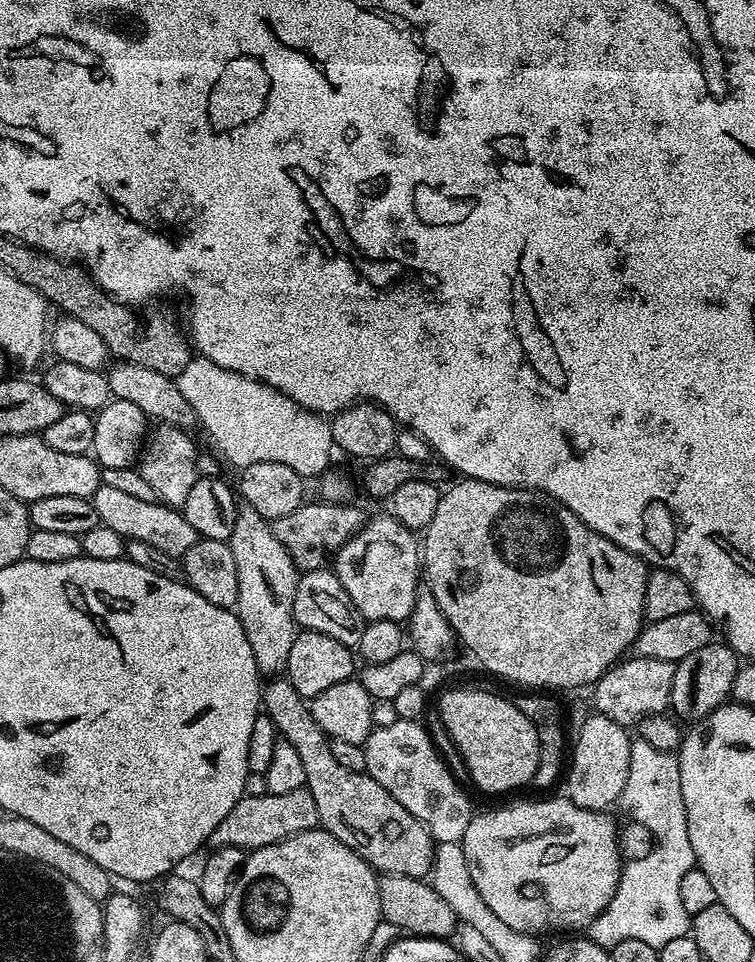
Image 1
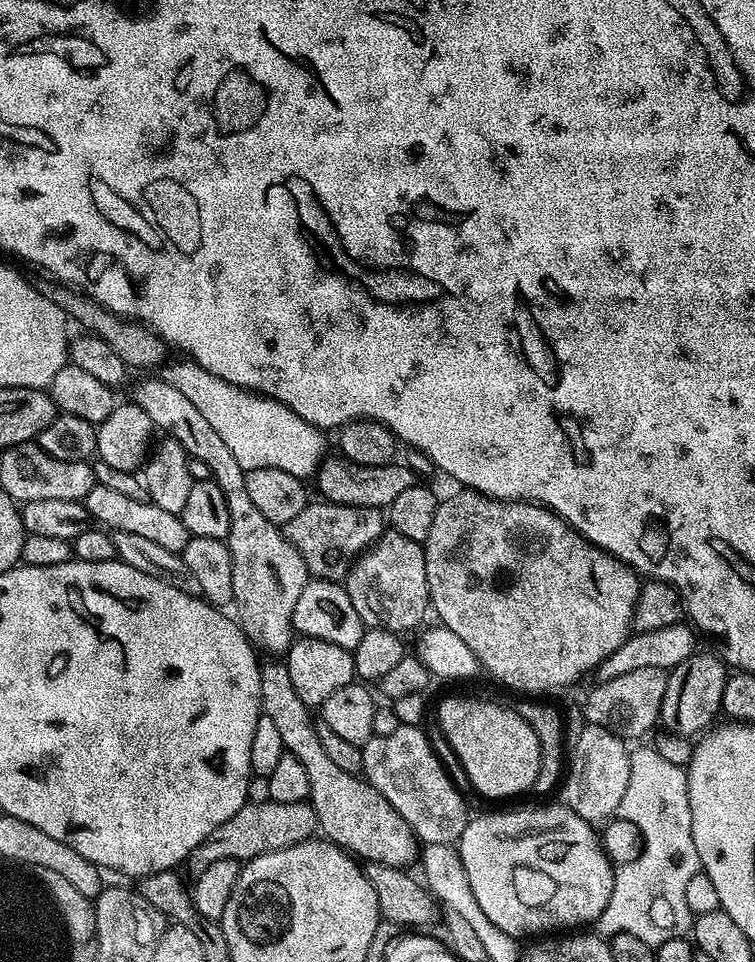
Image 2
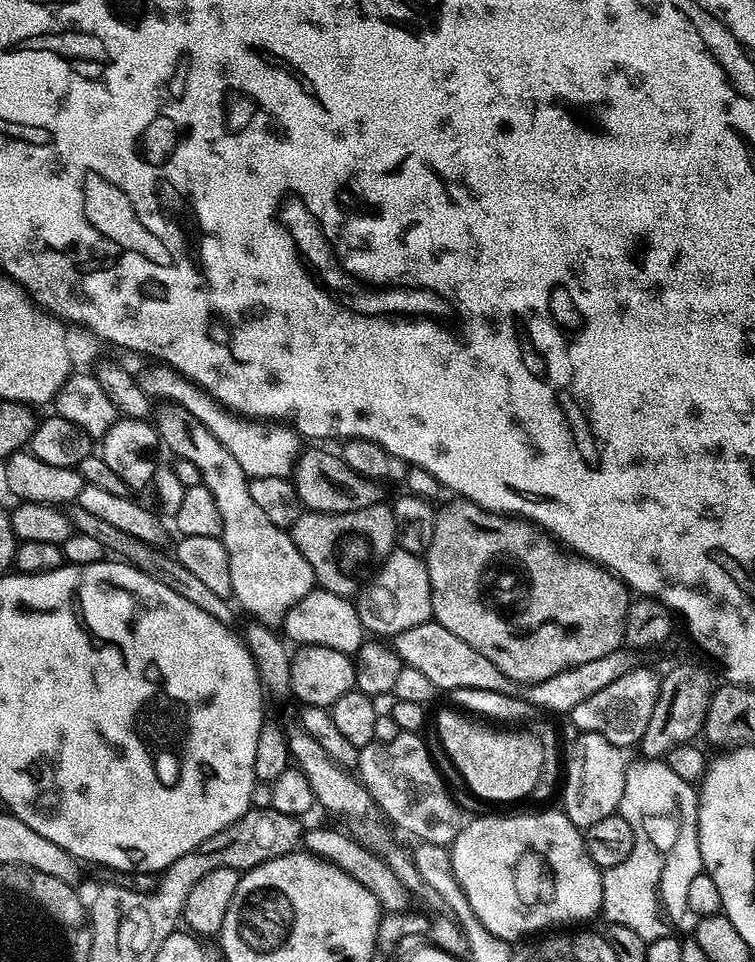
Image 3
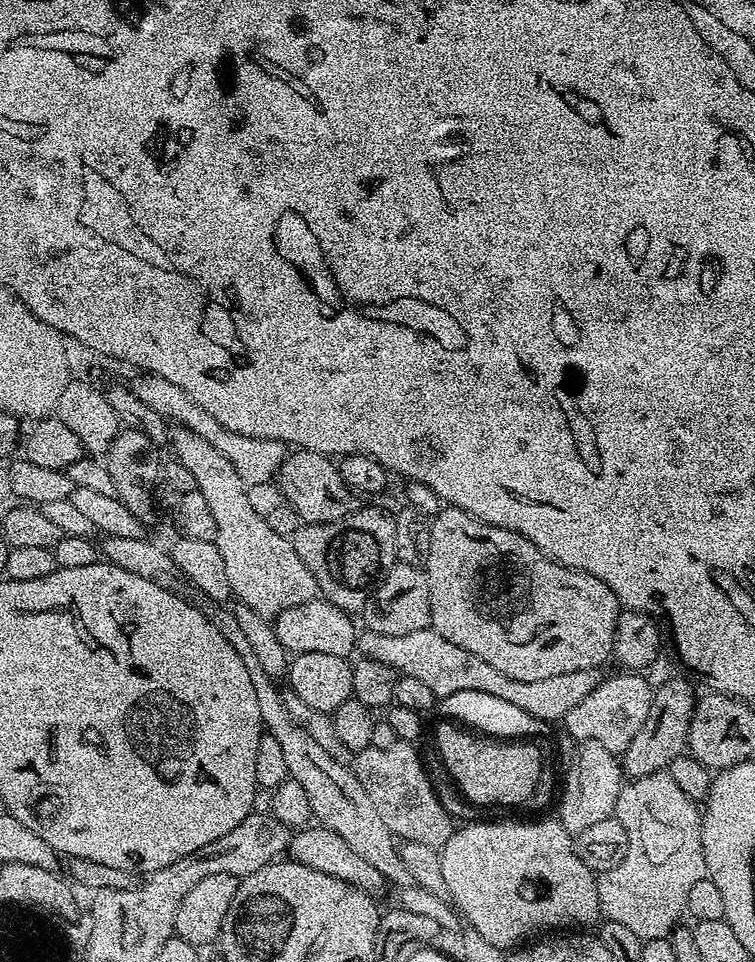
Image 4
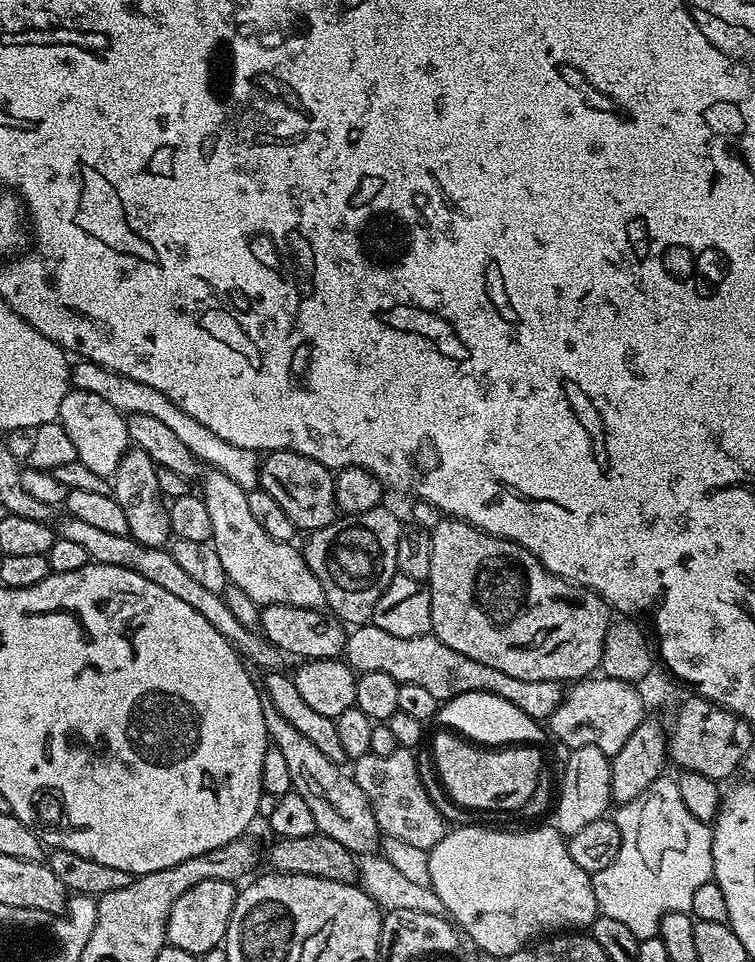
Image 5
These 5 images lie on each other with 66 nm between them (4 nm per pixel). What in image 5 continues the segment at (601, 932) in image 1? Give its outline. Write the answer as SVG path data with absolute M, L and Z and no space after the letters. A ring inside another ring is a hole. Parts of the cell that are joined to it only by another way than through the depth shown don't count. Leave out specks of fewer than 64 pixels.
M656 779L642 794L615 809L614 819L622 834L618 858L614 858L606 870L591 873L599 915L623 922L630 929L630 934L640 941L659 933L660 923L666 914L691 913L698 886L706 886L706 882L712 879L712 829L686 810L686 802L682 802L682 794L678 794L675 779L666 779Z

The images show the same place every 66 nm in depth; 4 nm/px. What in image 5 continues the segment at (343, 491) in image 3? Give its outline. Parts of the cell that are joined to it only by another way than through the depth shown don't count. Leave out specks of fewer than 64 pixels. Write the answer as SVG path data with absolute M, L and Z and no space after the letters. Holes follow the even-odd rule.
M270 452L260 462L260 489L282 510L286 510L290 522L301 533L307 534L322 526L330 526L337 519L338 509L334 498L334 476L322 462L306 458L297 452Z

